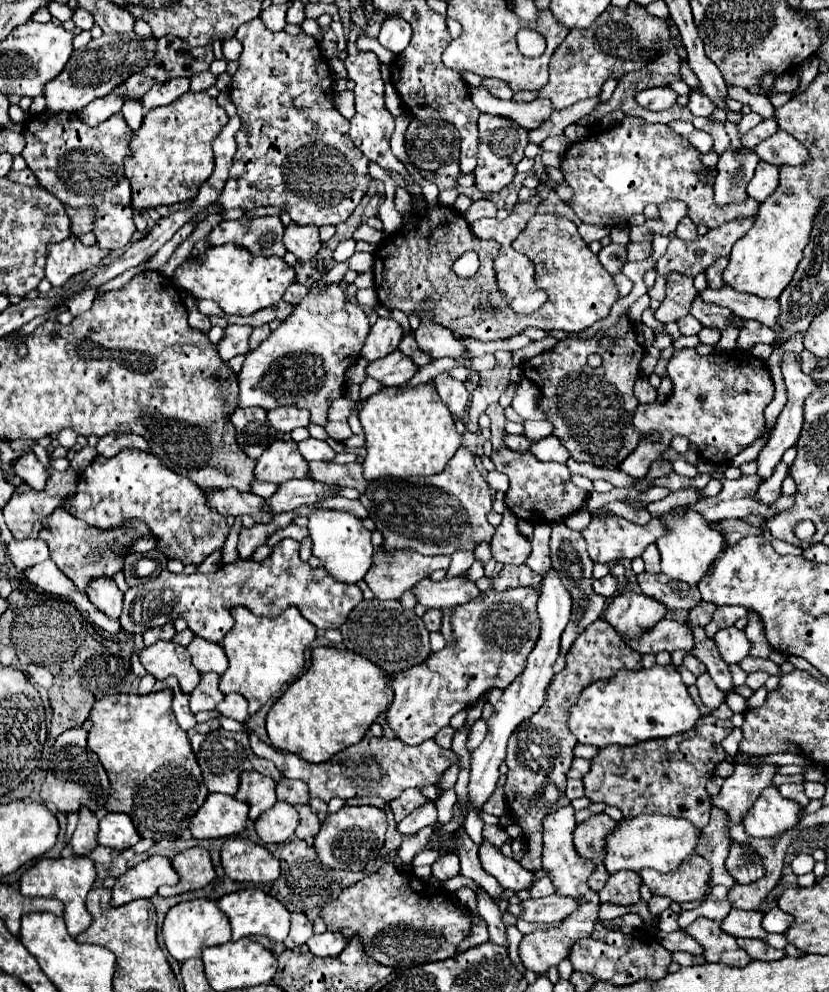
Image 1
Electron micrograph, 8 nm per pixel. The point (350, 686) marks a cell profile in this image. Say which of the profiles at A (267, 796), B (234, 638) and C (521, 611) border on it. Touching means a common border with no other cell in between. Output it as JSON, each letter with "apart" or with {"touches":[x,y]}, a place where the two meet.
{"A":"apart","B":{"touches":[291,681]},"C":{"touches":[392,691]}}

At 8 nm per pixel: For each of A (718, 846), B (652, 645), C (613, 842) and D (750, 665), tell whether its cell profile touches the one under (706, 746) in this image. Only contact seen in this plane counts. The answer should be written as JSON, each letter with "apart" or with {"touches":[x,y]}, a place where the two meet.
{"A":{"touches":[708,820]},"B":"apart","C":{"touches":[665,814]},"D":"apart"}

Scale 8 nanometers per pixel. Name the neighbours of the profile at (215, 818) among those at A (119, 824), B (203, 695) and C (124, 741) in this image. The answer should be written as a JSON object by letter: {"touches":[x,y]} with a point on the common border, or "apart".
{"A":"apart","B":"apart","C":{"touches":[195,811]}}

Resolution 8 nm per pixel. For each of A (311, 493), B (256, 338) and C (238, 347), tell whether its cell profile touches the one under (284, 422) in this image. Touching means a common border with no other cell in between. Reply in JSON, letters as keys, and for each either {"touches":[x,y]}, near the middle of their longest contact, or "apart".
{"A":"apart","B":"apart","C":"apart"}

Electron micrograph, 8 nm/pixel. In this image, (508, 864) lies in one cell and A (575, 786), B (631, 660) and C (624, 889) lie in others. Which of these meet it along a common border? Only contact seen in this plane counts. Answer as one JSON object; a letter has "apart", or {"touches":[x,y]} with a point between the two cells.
{"A":"apart","B":{"touches":[526,868]},"C":"apart"}

